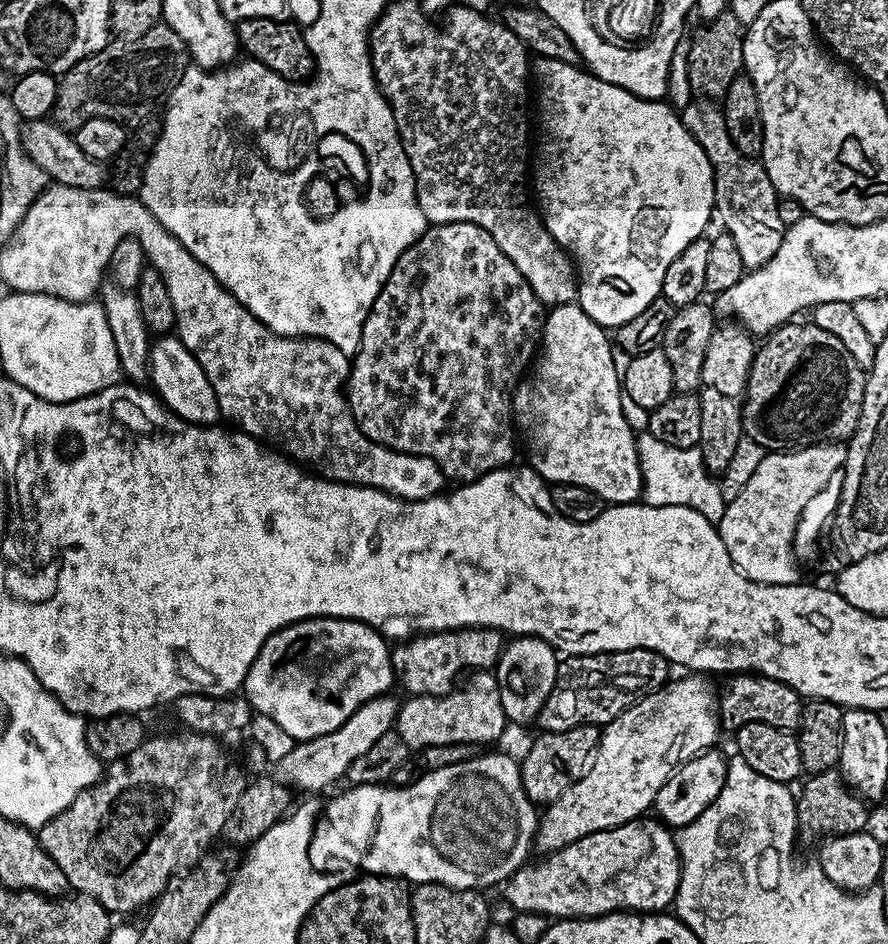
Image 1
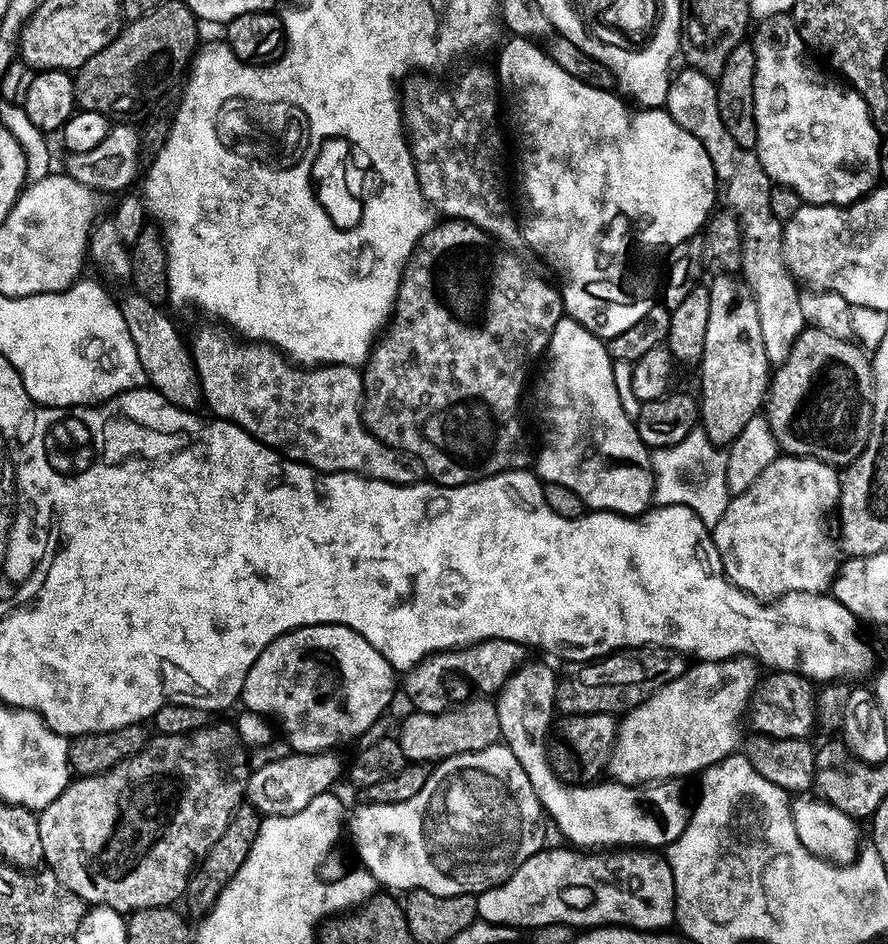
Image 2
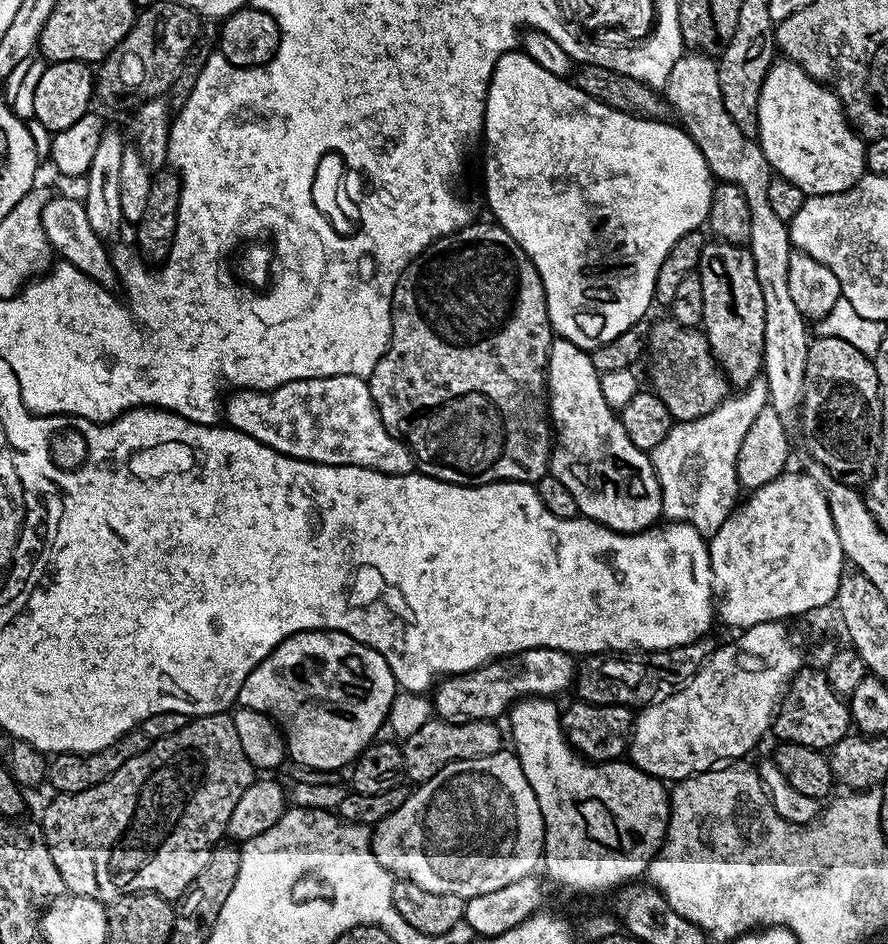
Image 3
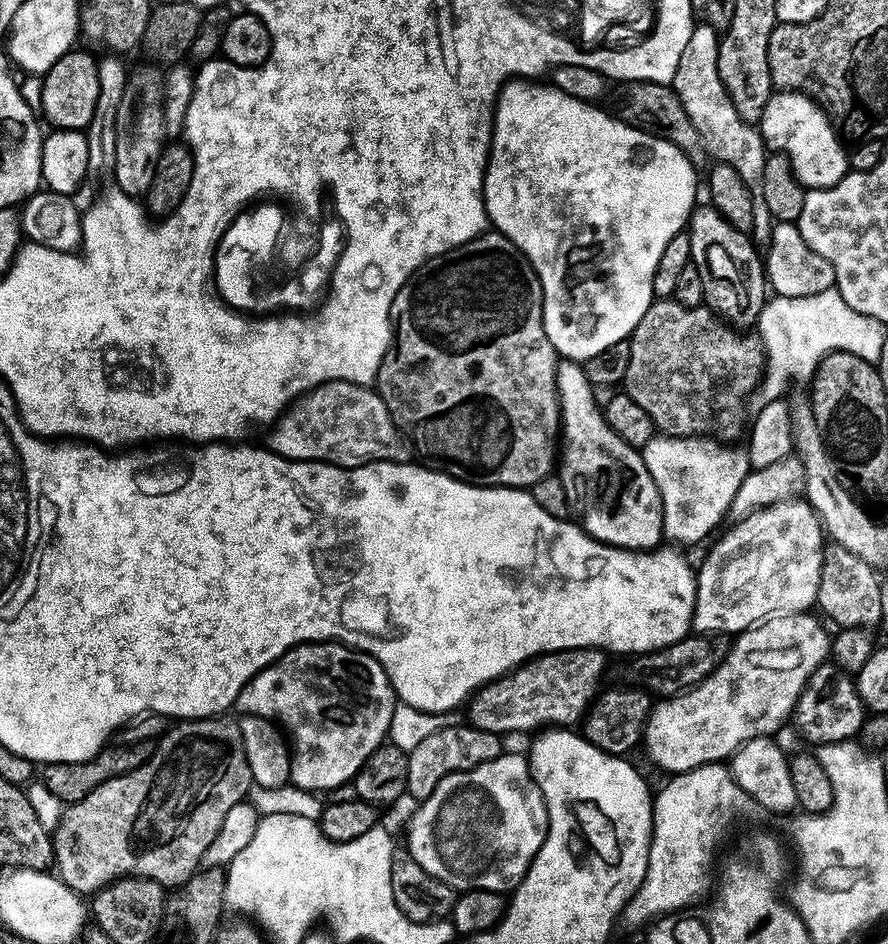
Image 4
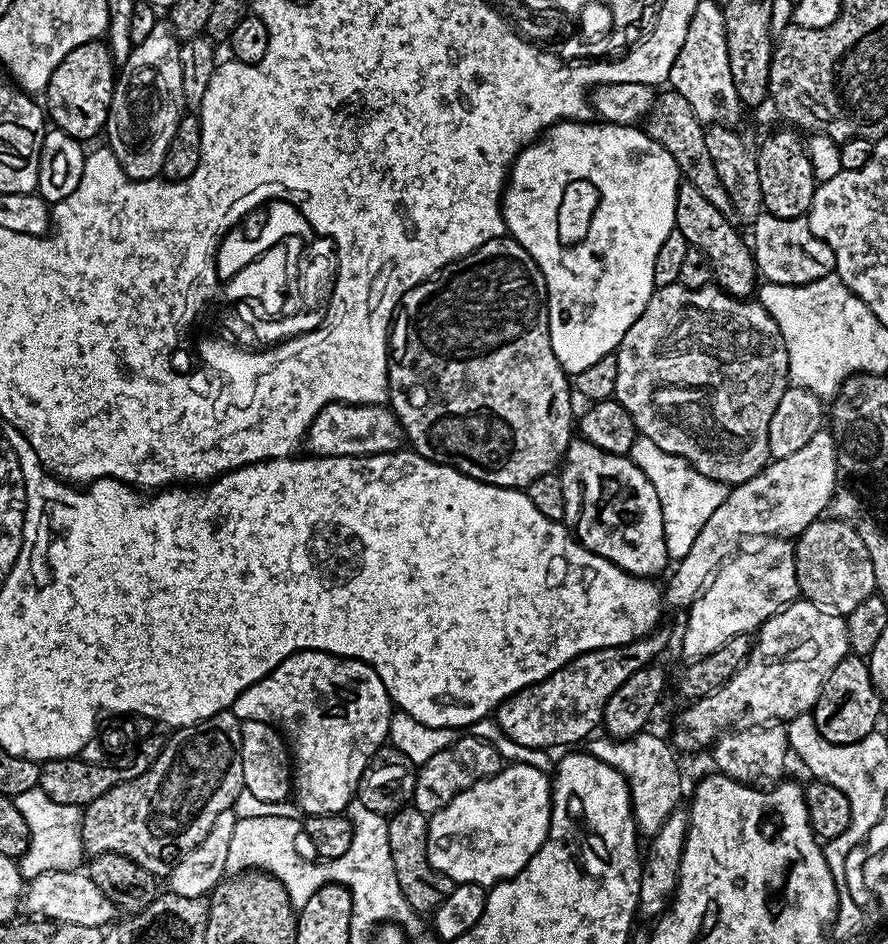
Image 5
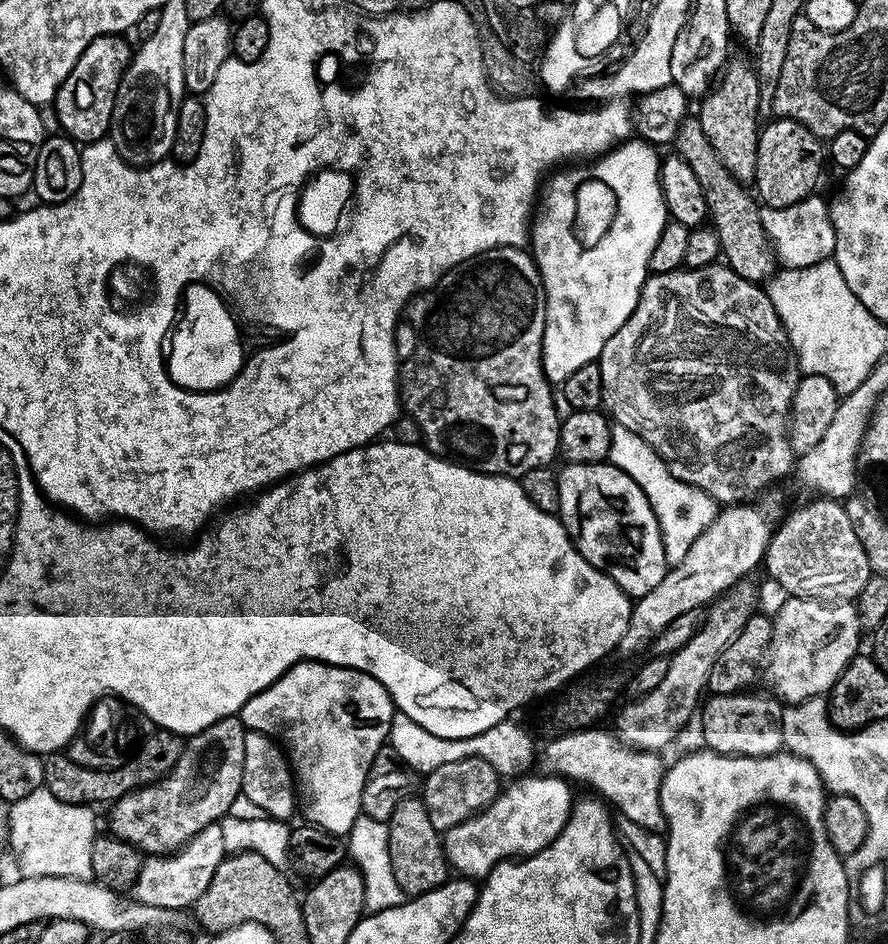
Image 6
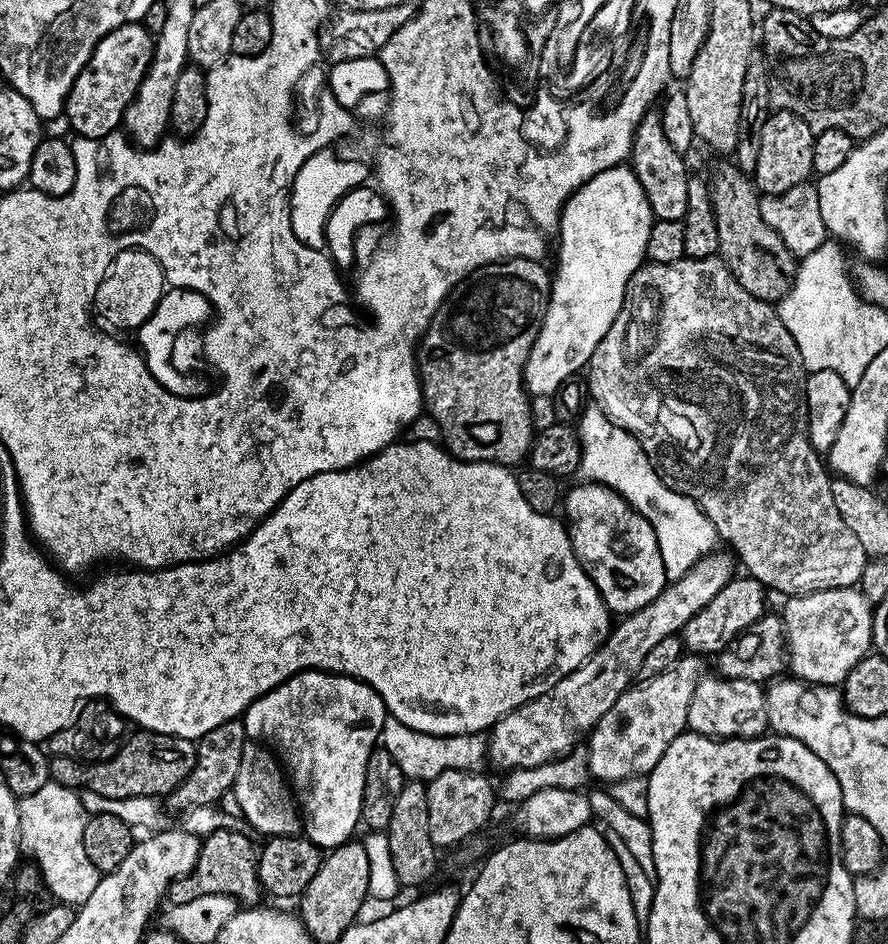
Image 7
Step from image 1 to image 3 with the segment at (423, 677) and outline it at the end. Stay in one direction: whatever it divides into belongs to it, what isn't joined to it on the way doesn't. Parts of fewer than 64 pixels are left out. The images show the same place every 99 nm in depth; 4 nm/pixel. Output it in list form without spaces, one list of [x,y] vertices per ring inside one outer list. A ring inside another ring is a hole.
[[[531,648],[516,652],[513,656],[501,656],[472,672],[461,672],[459,676],[445,675],[435,685],[430,701],[435,715],[446,722],[496,722],[518,700],[530,696],[556,698],[559,697],[559,692],[564,692],[567,688],[569,691],[578,671],[577,661],[572,660],[575,660],[573,653],[557,648]]]

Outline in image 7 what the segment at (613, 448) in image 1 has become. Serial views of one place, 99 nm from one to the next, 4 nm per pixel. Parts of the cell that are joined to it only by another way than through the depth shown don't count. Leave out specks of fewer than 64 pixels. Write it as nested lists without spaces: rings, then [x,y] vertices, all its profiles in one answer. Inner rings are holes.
[[[579,483],[569,492],[567,489],[562,500],[562,512],[568,515],[568,537],[582,570],[586,570],[594,582],[609,613],[623,618],[642,610],[642,606],[650,606],[650,602],[654,602],[669,583],[658,550],[658,538],[650,522],[605,484]]]

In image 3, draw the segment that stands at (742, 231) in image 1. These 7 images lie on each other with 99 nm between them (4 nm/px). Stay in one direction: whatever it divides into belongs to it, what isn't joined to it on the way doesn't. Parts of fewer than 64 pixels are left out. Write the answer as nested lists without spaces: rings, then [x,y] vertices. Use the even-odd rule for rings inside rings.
[[[685,51],[674,62],[670,78],[662,89],[669,109],[680,115],[679,123],[688,137],[702,150],[708,168],[717,181],[733,184],[746,194],[746,206],[750,206],[750,242],[747,249],[754,258],[754,270],[758,286],[762,286],[762,302],[766,302],[766,338],[764,339],[764,367],[762,380],[768,383],[767,407],[778,410],[785,422],[793,419],[804,396],[804,371],[810,343],[809,321],[790,299],[790,286],[786,283],[786,270],[794,251],[788,236],[788,224],[774,214],[770,206],[770,182],[774,178],[771,166],[766,162],[759,143],[753,137],[742,134],[734,126],[734,118],[726,114],[722,102],[722,86],[718,86],[717,61],[703,52]]]

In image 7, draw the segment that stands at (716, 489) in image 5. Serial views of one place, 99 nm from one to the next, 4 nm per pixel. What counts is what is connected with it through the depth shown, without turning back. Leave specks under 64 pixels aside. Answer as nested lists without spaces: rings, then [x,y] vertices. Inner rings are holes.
[[[588,406],[579,413],[578,430],[581,437],[579,475],[593,484],[605,484],[614,489],[628,505],[650,522],[658,538],[658,550],[662,554],[664,569],[669,581],[685,576],[703,556],[717,551],[718,537],[706,514],[689,496],[674,491],[665,484],[648,453],[642,450],[639,439],[625,428],[609,420],[601,408]]]

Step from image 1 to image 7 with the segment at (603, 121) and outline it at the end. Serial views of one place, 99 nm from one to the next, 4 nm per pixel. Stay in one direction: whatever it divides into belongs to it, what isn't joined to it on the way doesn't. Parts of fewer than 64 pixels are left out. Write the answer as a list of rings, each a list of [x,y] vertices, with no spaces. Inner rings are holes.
[[[628,166],[602,170],[602,174],[590,178],[590,182],[581,186],[564,204],[564,209],[560,211],[560,249],[556,252],[556,272],[554,268],[550,280],[548,313],[544,315],[538,338],[524,367],[524,386],[533,397],[559,393],[561,386],[573,379],[579,368],[581,371],[587,365],[598,342],[606,338],[606,330],[610,330],[622,310],[632,275],[645,263],[646,242],[650,238],[653,223],[650,202],[644,193],[642,182]]]

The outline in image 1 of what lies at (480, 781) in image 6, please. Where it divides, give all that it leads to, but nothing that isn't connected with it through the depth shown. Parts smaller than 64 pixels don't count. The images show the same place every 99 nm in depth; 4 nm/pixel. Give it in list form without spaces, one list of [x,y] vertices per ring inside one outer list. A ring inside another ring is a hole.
[[[476,670],[467,677],[468,681],[459,688],[453,687],[444,696],[413,696],[399,705],[394,731],[406,742],[410,750],[446,746],[447,744],[474,744],[483,746],[496,740],[504,732],[506,721],[502,710],[502,694],[498,694],[496,673],[492,670]]]

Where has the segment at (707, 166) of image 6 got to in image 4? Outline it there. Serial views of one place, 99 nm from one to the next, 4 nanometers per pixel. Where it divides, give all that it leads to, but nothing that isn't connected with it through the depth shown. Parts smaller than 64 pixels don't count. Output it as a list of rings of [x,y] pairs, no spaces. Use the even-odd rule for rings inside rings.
[[[633,80],[628,88],[616,100],[615,115],[626,121],[630,126],[641,128],[643,132],[654,134],[674,146],[678,146],[690,158],[690,162],[697,166],[709,163],[710,157],[702,138],[698,134],[698,126],[690,122],[690,114],[686,114],[686,106],[678,98],[678,94],[669,85],[658,82],[646,82],[645,80]]]

